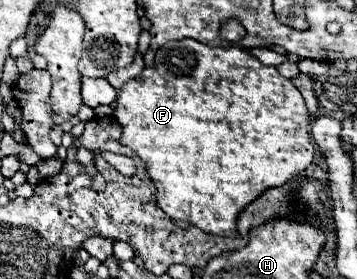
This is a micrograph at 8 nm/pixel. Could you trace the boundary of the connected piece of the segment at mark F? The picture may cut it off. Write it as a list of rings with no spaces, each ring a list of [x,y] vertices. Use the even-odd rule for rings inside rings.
[[[193,39],[167,41],[161,49],[157,49],[153,67],[145,67],[139,77],[127,81],[119,89],[117,101],[119,101],[119,105],[115,109],[115,119],[119,121],[119,125],[123,129],[121,145],[131,147],[141,157],[141,161],[147,165],[147,173],[157,187],[159,207],[165,211],[167,217],[171,217],[181,227],[195,225],[195,227],[203,229],[205,233],[213,233],[213,235],[221,235],[221,237],[237,237],[235,227],[237,227],[237,217],[243,211],[243,207],[247,207],[251,201],[255,201],[263,191],[267,191],[271,187],[285,185],[289,179],[303,173],[315,159],[315,143],[311,143],[309,115],[307,115],[307,107],[305,107],[301,93],[297,91],[297,87],[289,79],[281,77],[275,67],[261,65],[247,49],[209,47],[209,45],[193,41]]]

